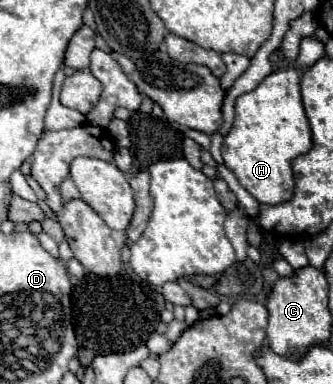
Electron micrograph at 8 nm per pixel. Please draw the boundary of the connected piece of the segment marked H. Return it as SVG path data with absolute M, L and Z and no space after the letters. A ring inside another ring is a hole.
M279 69L267 75L255 91L243 93L235 103L235 123L223 143L225 165L259 203L279 205L293 197L291 161L313 147L311 127L299 93L299 75Z

